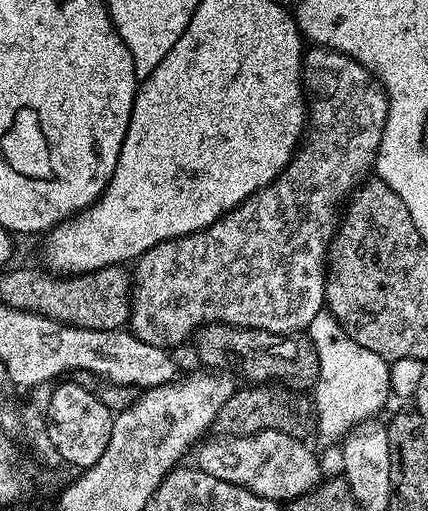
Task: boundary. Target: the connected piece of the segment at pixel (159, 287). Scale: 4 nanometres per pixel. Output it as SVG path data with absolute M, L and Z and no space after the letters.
M309 45L305 49L302 77L308 97L306 102L306 129L303 139L300 145L296 147L296 152L292 155L287 168L269 186L262 188L256 194L252 194L243 204L235 206L228 214L223 214L220 219L214 224L210 224L205 230L199 230L193 234L184 234L181 238L166 240L154 248L150 248L141 258L135 259L134 267L136 266L136 270L134 269L134 285L132 288L130 333L138 340L155 346L175 348L185 345L200 327L213 324L239 326L245 330L265 330L274 336L287 336L307 331L310 320L314 320L314 316L318 316L318 312L325 309L324 275L326 273L328 247L331 246L332 239L336 237L342 217L340 211L342 203L357 189L358 184L363 183L373 173L376 165L376 153L382 140L382 132L386 128L388 97L384 91L384 85L365 66L358 64L358 60L325 46Z

